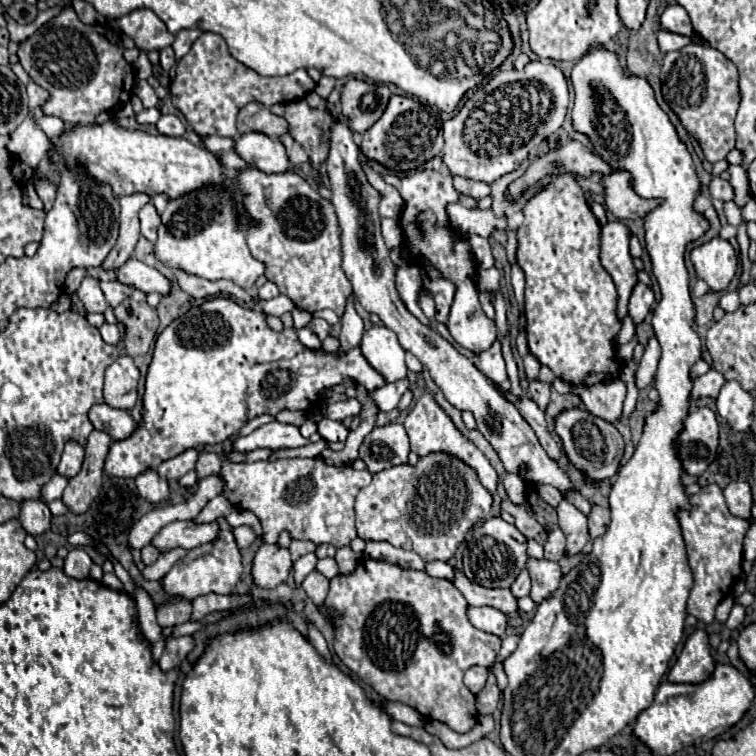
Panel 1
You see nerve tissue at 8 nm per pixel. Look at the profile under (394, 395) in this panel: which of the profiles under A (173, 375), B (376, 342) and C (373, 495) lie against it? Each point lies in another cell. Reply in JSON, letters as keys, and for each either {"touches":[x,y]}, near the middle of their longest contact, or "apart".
{"A":{"touches":[378,387]},"B":{"touches":[397,380]},"C":"apart"}

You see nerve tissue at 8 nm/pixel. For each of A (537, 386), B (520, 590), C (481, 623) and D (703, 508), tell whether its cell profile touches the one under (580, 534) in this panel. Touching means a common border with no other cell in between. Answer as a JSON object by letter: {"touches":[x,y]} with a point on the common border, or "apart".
{"A":"apart","B":"apart","C":"apart","D":"apart"}

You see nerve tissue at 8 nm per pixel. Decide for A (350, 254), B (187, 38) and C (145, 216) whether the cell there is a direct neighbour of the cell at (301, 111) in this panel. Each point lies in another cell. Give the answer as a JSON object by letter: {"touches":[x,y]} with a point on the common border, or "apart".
{"A":{"touches":[329,130]},"B":"apart","C":"apart"}

